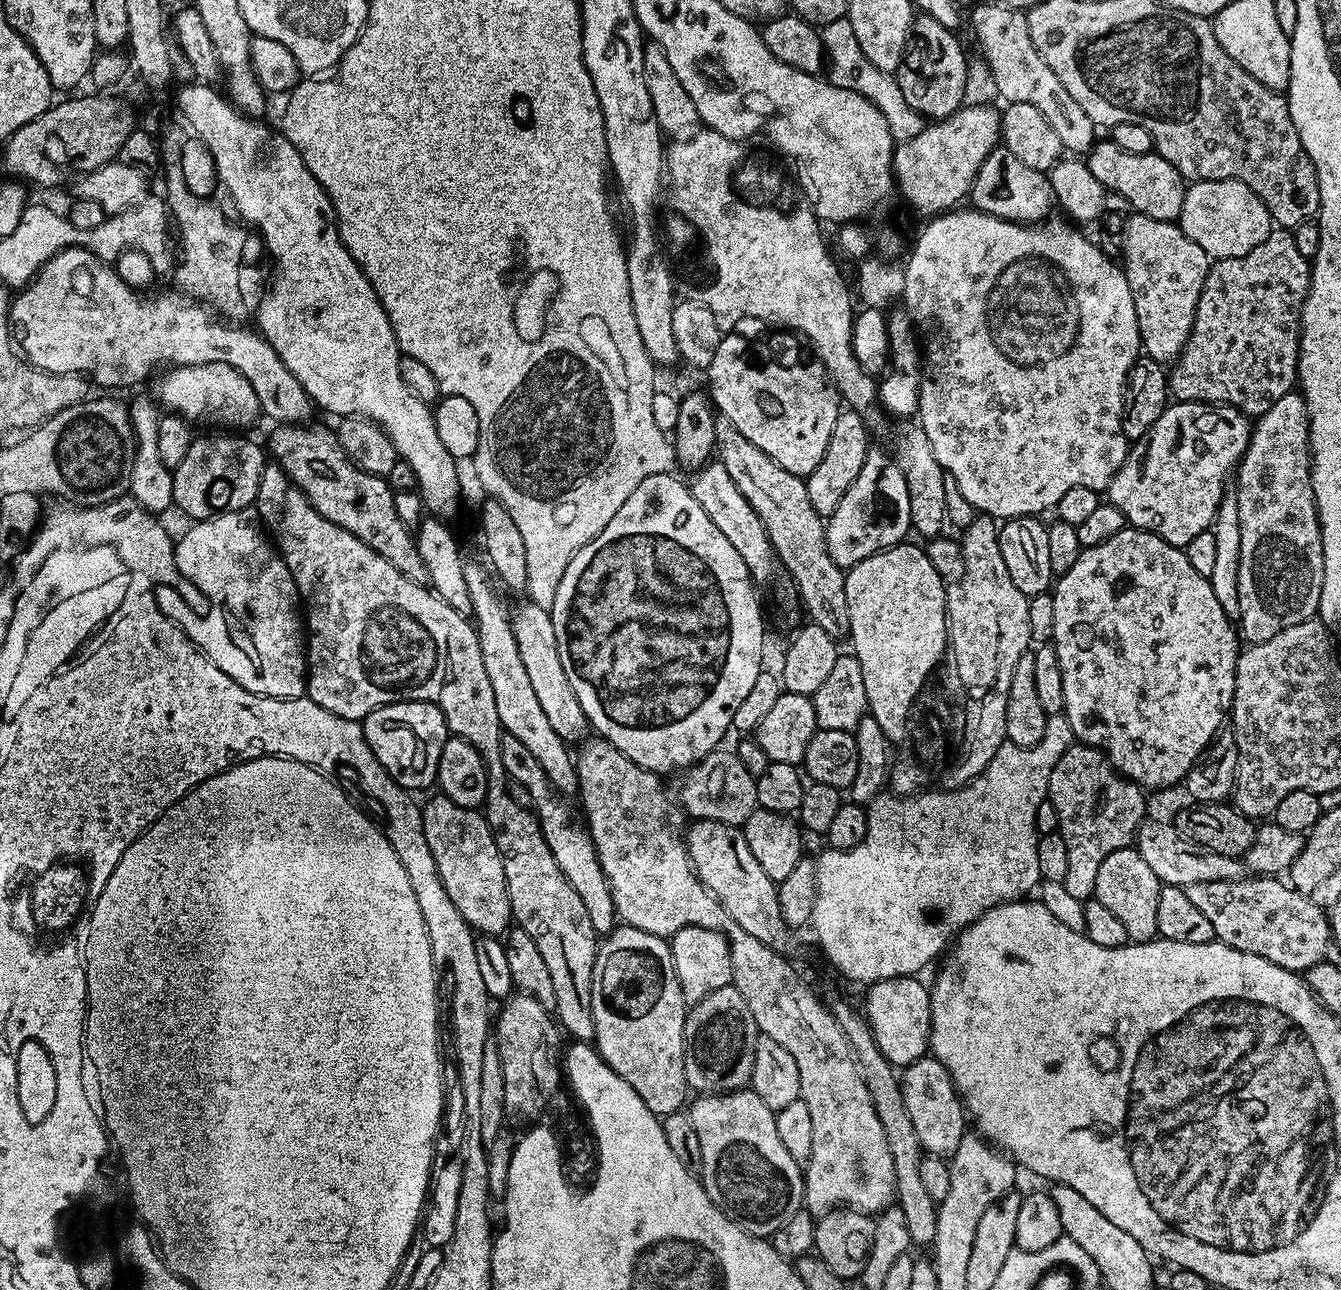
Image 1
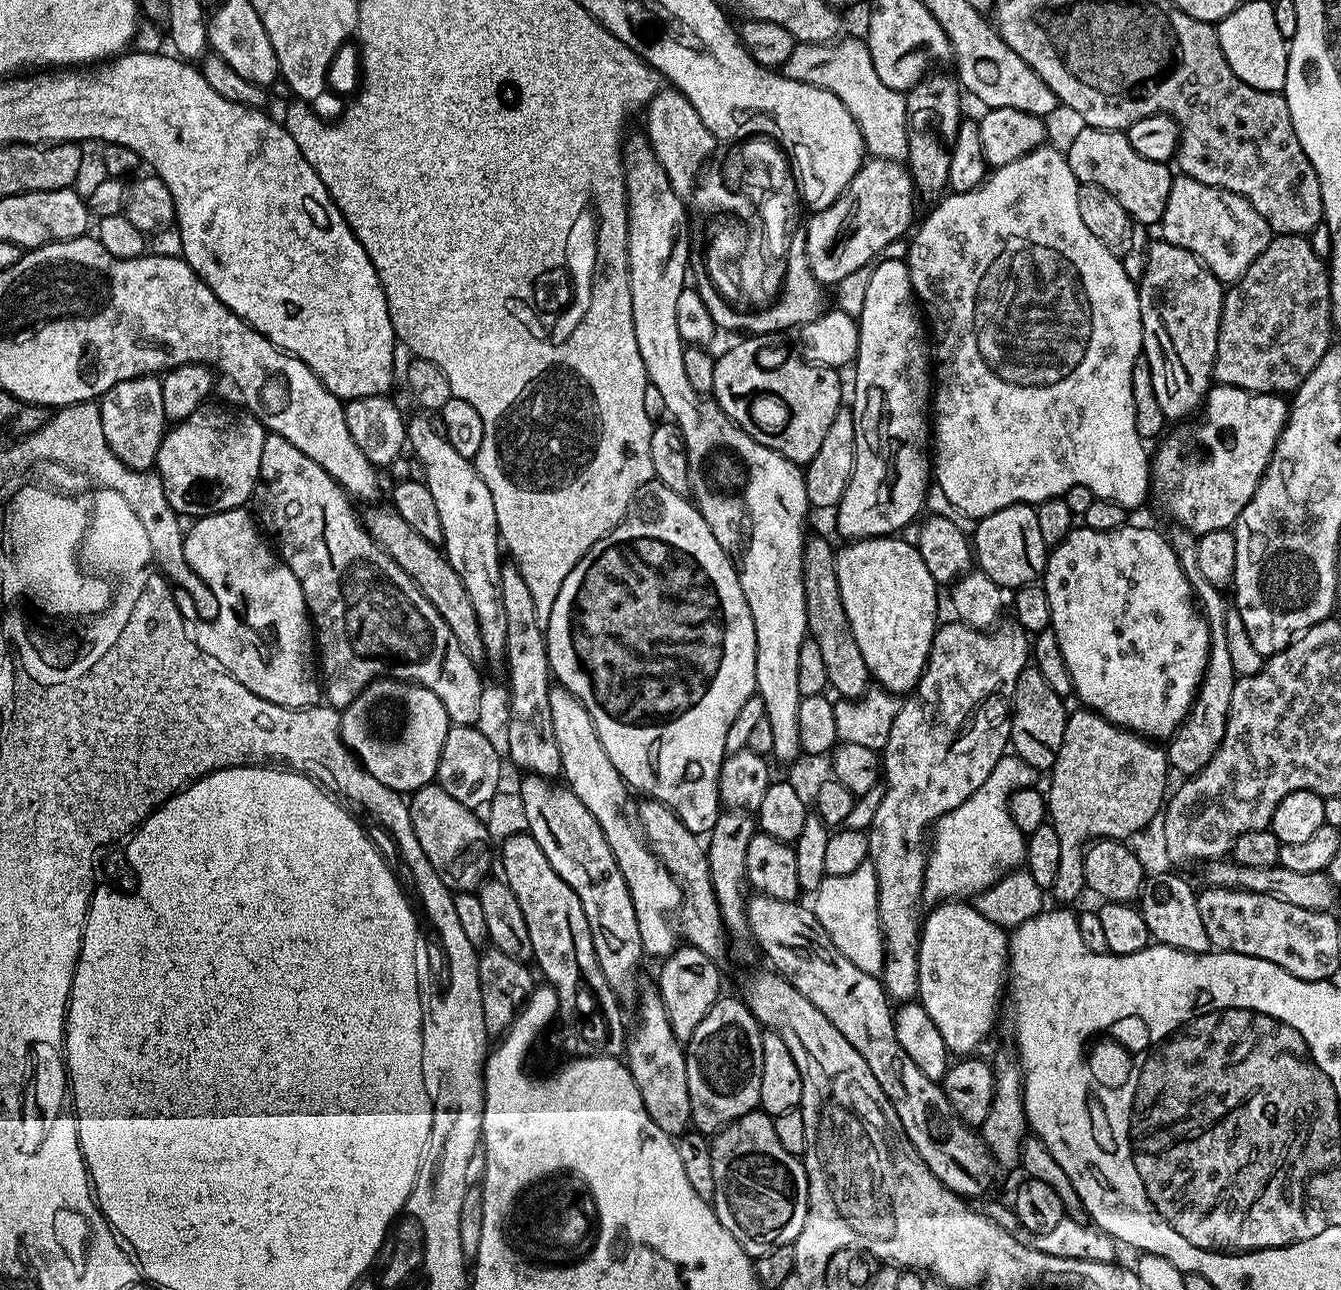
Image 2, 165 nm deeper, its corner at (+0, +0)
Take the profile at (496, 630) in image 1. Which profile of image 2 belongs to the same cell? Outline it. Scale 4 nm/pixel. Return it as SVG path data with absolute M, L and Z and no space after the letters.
M427 415L424 416L416 416L413 420L411 417L407 421L406 444L410 452L412 448L411 455L425 467L426 483L442 521L442 551L470 593L474 614L478 614L478 628L482 630L487 663L503 665L506 660L506 609L502 606L502 541L498 518L494 514L494 498L490 498L486 482L482 482L476 473L475 463L462 458L462 454L450 446L443 431L438 430L435 423L432 425Z

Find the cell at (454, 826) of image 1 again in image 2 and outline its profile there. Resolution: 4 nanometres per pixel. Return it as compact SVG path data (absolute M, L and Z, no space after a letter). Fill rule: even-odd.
M436 782L417 788L408 800L410 822L414 822L414 834L418 834L418 846L426 850L430 866L438 870L438 878L453 893L476 892L489 879L488 867L494 864L494 844L487 826L475 811L452 798ZM493 847L493 848L492 848Z

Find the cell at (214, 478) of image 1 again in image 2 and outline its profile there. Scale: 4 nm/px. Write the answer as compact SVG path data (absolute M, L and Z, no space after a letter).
M205 403L204 407L194 410L190 418L173 423L165 431L162 446L158 450L154 468L164 484L167 507L173 513L181 512L181 514L176 513L181 517L199 518L245 507L251 501L260 477L265 427L258 417L247 410L235 412L232 408L219 408L212 403Z

